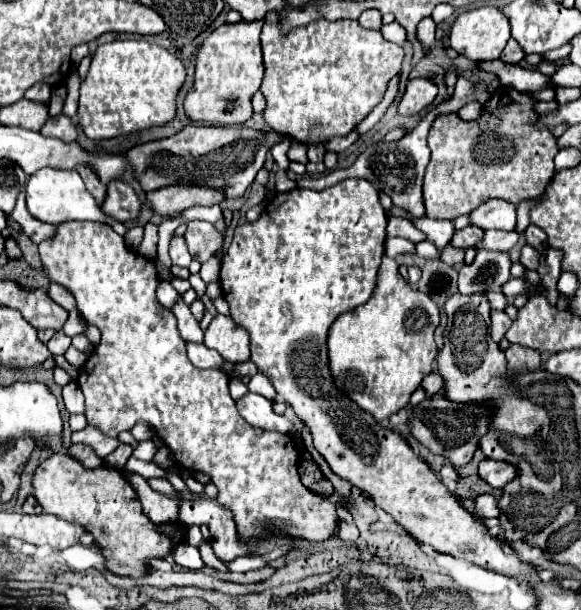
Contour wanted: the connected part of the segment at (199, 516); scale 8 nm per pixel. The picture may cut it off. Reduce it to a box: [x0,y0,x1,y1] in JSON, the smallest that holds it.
[178,500,248,558]

